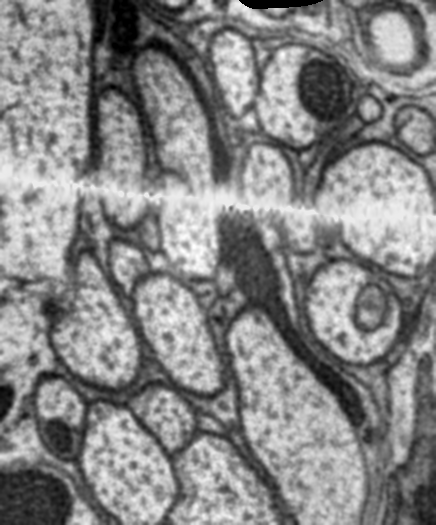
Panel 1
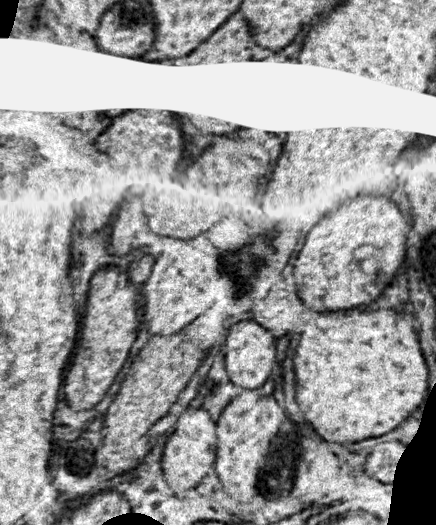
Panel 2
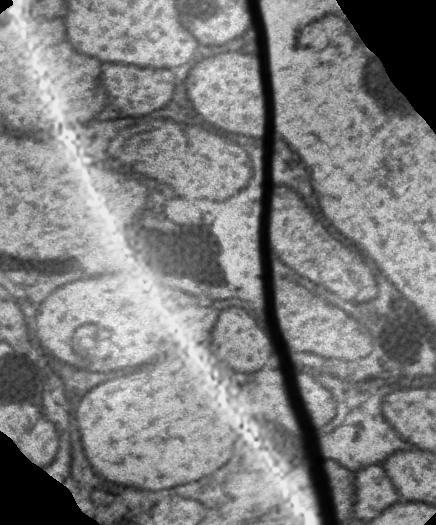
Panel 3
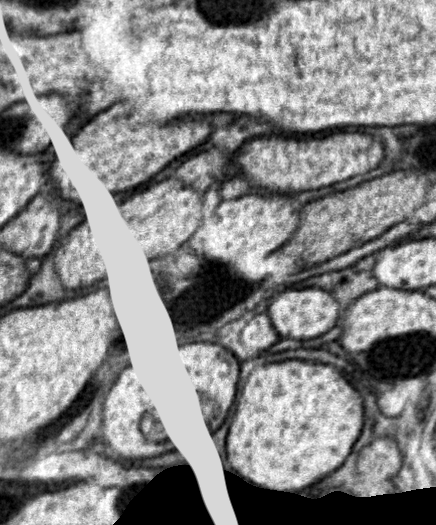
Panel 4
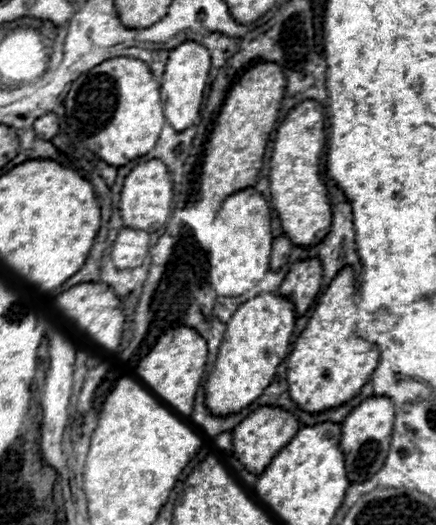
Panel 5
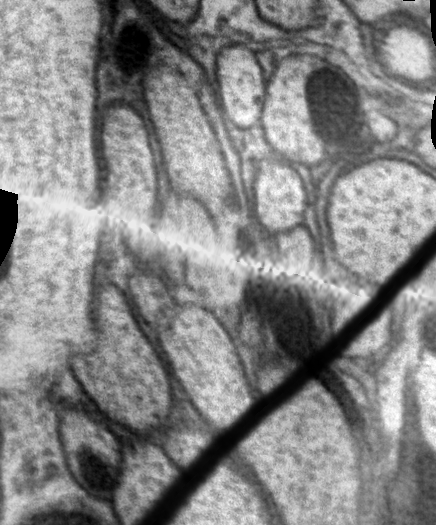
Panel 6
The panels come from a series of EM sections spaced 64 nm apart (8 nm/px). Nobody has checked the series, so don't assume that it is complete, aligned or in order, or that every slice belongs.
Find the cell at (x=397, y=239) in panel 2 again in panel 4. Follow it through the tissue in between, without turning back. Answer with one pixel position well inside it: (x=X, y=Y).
(x=205, y=367)

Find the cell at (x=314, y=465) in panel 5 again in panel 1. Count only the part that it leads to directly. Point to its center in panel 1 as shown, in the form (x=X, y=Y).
(x=133, y=478)

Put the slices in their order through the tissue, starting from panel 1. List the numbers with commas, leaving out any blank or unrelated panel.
1, 5, 6, 4, 3, 2

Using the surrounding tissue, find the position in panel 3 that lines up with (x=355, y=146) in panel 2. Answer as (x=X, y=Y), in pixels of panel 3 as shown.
(x=47, y=224)

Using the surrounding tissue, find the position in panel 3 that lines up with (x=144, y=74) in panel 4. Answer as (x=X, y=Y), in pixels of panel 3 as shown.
(x=277, y=69)

